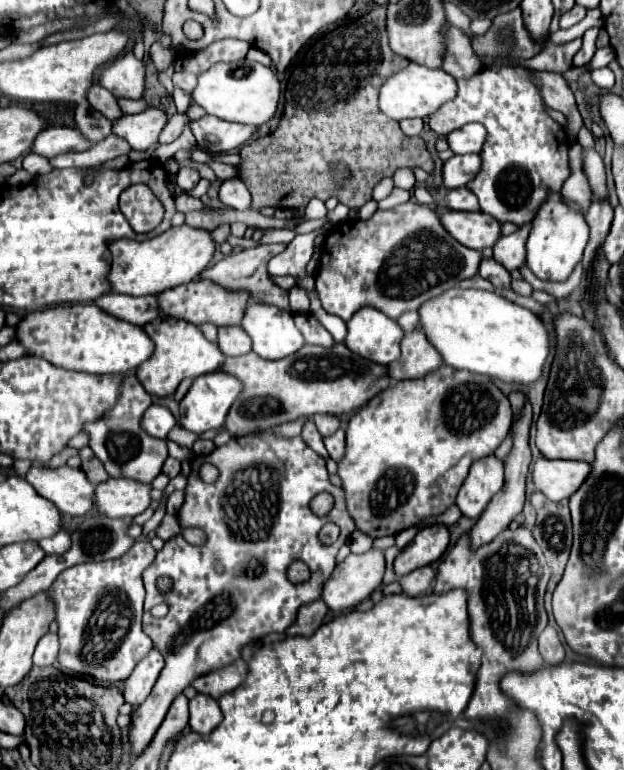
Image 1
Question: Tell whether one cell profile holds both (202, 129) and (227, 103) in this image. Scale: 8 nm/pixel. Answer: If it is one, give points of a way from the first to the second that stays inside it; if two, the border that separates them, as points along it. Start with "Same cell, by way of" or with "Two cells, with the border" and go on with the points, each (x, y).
Two cells, with the border (207, 115), (217, 116), (217, 118), (220, 118), (221, 120), (226, 120), (227, 122), (236, 122), (239, 124), (253, 125), (259, 127)

